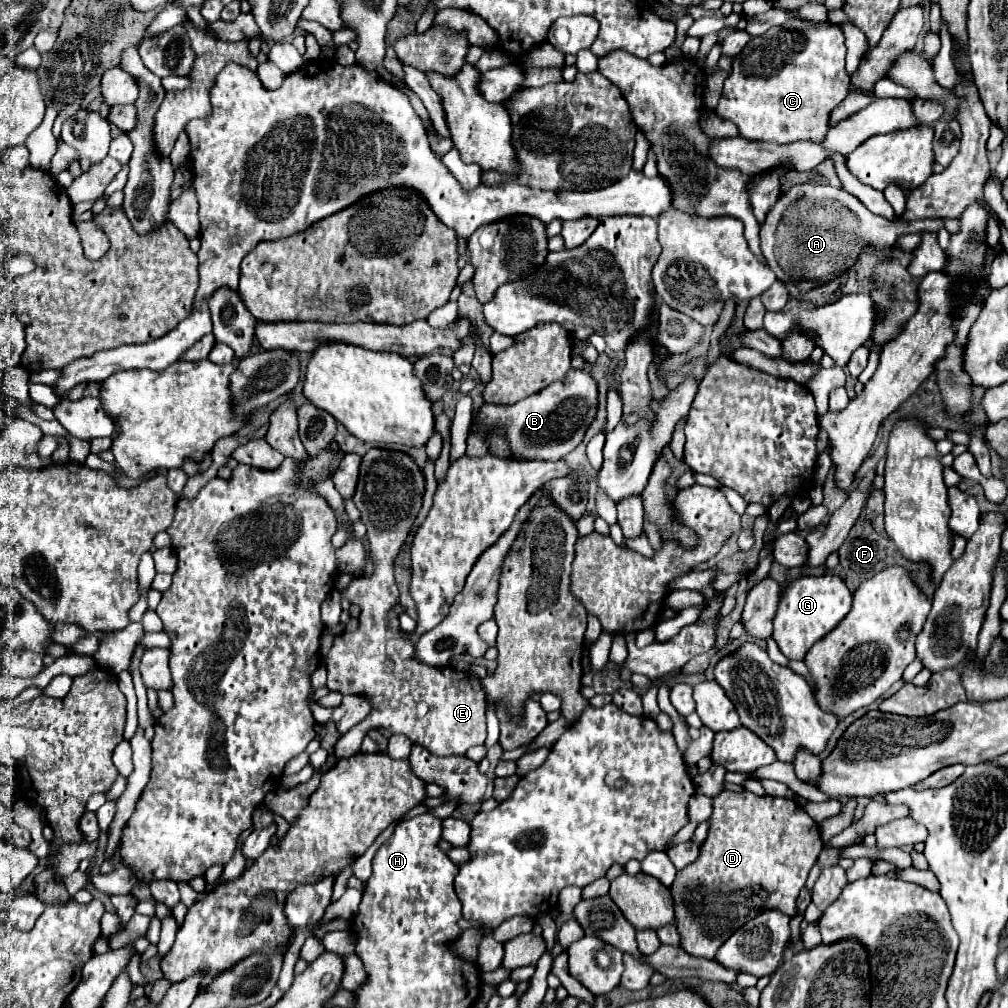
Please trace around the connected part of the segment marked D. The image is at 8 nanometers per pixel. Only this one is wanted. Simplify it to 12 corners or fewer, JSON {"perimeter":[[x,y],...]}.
{"perimeter":[[723,790],[669,888],[679,946],[713,958],[747,920],[795,916],[823,850],[785,798]]}

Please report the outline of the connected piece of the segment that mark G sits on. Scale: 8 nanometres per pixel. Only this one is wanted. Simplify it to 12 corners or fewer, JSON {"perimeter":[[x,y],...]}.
{"perimeter":[[839,576],[797,578],[781,592],[773,640],[803,660],[851,610]]}

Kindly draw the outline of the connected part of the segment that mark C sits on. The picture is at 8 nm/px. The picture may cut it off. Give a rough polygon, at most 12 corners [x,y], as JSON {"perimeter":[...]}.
{"perimeter":[[837,24],[733,58],[715,112],[747,140],[823,140],[849,88]]}

